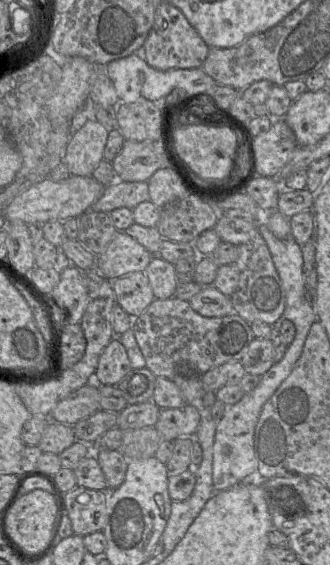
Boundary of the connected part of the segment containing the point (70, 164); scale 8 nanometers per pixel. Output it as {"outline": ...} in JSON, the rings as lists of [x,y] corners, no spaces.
{"outline":[[[87,120],[67,143],[63,163],[71,175],[91,176],[103,160],[109,130],[96,120]]]}

